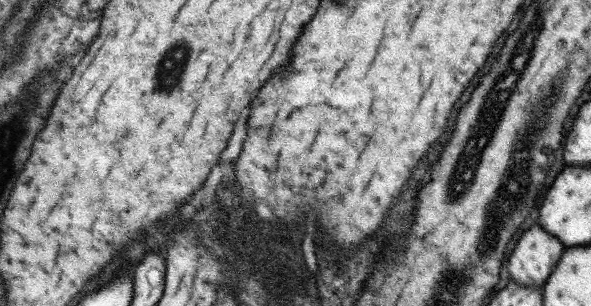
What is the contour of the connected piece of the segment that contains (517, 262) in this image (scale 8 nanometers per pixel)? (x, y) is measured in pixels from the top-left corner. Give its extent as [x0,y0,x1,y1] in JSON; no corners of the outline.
[509,225,564,286]

